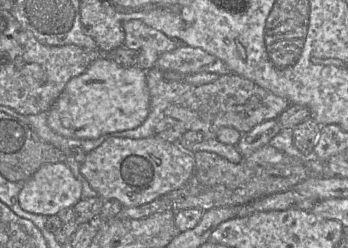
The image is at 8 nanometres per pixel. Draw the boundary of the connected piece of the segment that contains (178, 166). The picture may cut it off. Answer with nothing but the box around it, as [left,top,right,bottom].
[80,136,194,208]

